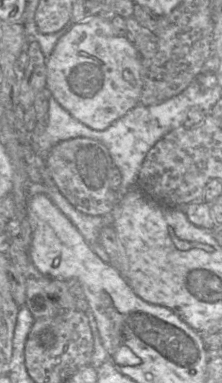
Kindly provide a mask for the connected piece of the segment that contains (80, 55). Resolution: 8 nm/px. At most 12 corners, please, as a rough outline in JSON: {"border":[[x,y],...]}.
{"border":[[109,20],[71,24],[46,88],[105,130],[139,104],[141,57]]}

